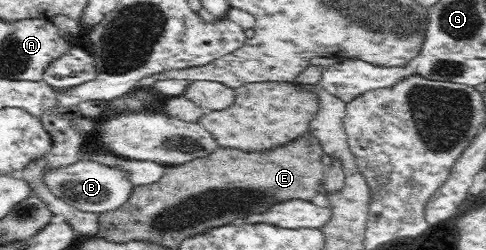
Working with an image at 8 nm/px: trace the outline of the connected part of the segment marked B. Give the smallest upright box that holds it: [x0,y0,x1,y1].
[38,159,133,214]

